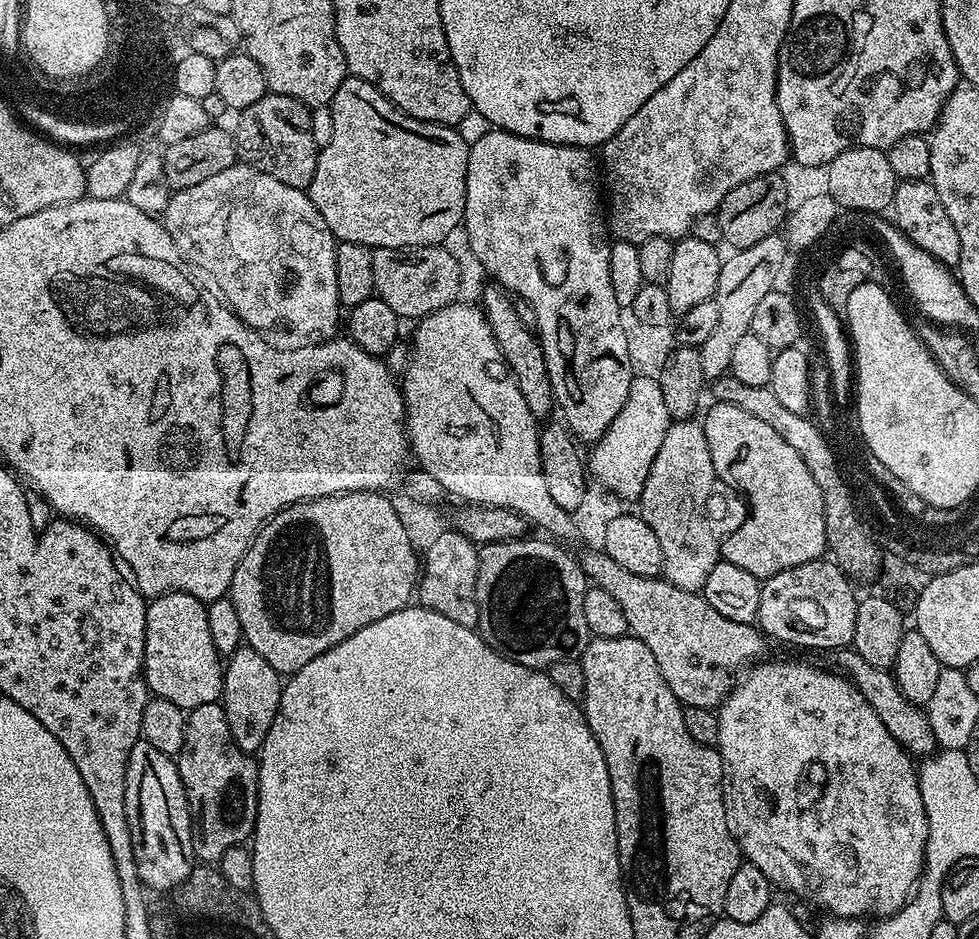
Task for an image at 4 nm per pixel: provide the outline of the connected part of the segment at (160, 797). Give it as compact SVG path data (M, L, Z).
M143 738L128 752L126 766L126 822L130 822L130 838L134 838L134 858L138 862L140 882L145 889L156 892L171 893L194 869L194 853L192 850L192 814L188 811L188 799L176 769L175 759L162 750L154 750L150 742Z

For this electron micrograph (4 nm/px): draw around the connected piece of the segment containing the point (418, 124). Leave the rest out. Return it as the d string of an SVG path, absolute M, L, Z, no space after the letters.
M351 74L344 77L342 86L338 86L330 107L334 118L334 130L330 137L330 143L319 149L314 178L308 183L306 191L309 198L314 202L318 214L322 214L322 222L326 222L326 226L330 226L330 230L337 241L358 242L362 246L371 249L415 250L417 248L443 245L445 243L444 239L455 228L457 231L461 227L464 211L466 210L466 170L468 169L468 149L470 146L460 137L459 131L447 124L431 124L425 120L408 116L400 108L395 108L370 82Z

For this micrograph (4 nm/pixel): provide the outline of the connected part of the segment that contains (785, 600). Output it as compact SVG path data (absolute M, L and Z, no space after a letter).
M831 559L802 562L790 570L767 577L760 586L756 620L765 637L793 644L796 648L829 648L851 645L858 595L853 581Z

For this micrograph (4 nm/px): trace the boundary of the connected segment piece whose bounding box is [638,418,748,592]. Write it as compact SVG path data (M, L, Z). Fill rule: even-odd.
M696 418L669 423L666 438L662 438L662 446L658 450L658 458L654 458L650 474L646 474L646 486L642 486L638 507L638 514L648 523L650 530L654 530L658 546L662 546L663 579L691 592L703 589L710 570L714 570L716 563L722 559L720 547L726 538L730 538L730 534L744 525L744 520L748 517L744 497L729 488L726 482L722 482L714 470L714 458L710 458L710 446L706 442L703 423Z

